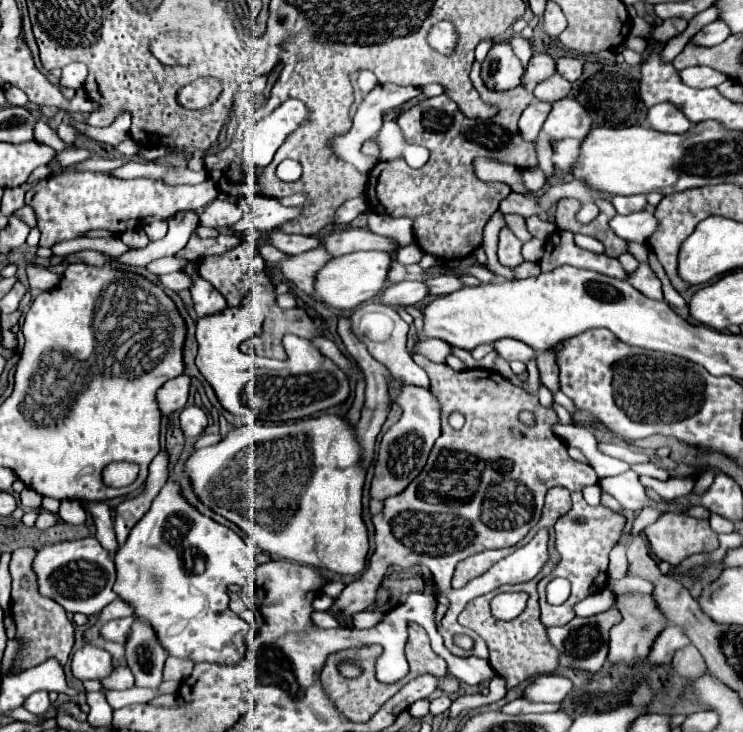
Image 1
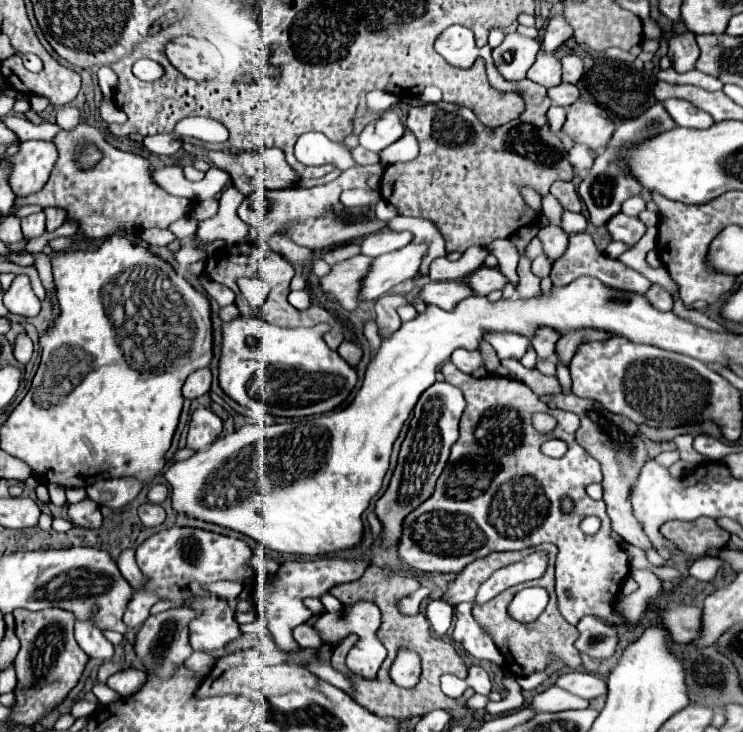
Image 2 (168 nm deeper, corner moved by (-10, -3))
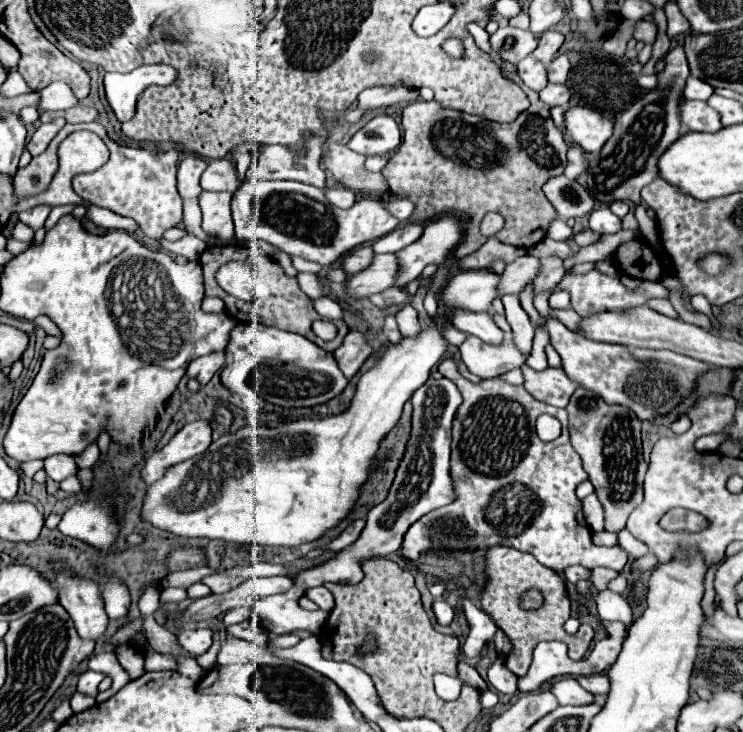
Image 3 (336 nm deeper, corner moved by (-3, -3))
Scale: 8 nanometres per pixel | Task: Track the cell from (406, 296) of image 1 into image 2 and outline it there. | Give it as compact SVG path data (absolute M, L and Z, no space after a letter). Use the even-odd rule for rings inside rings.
M463 280L457 282L429 282L421 288L419 298L425 304L435 304L439 308L451 310L457 302L461 302L463 298L469 298L473 292L469 290L469 286Z

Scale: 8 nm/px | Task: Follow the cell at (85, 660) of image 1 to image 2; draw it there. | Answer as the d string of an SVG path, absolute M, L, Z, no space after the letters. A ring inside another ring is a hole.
M77 622L75 624L75 640L89 658L97 658L101 662L107 662L107 660L113 660L113 656L115 656L113 644L91 622L87 622L87 624Z

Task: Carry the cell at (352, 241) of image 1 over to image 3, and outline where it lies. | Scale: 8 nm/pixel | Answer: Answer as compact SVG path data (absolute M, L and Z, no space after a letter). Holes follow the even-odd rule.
M406 222L404 226L396 228L394 232L390 232L388 236L376 240L372 244L374 252L398 252L402 248L406 248L408 244L416 242L424 232L424 224L422 222Z

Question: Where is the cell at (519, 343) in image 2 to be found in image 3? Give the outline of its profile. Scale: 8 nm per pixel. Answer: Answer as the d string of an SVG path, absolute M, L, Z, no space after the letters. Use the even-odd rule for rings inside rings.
M452 310L448 316L448 324L452 324L456 330L476 336L486 344L502 344L504 332L496 326L490 312L468 312L468 310Z

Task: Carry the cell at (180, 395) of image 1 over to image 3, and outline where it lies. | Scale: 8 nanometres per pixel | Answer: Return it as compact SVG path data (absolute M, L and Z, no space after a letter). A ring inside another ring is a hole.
M220 350L220 352L212 352L208 356L200 356L200 358L194 358L188 366L188 376L190 378L198 378L198 382L204 386L210 382L210 378L222 370L226 364L226 352Z

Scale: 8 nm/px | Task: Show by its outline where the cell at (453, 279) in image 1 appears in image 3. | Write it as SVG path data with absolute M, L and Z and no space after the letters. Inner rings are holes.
M526 254L506 266L504 274L500 276L498 288L502 294L520 294L528 284L536 280L538 274L540 274L540 260Z

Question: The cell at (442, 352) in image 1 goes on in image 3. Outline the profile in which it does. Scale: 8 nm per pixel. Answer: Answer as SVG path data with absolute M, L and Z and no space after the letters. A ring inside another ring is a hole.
M470 336L460 346L460 354L468 370L482 380L496 378L496 376L506 374L508 370L520 368L528 358L528 354L516 348L510 336L506 336L504 344L498 344L498 346L484 344L476 336Z

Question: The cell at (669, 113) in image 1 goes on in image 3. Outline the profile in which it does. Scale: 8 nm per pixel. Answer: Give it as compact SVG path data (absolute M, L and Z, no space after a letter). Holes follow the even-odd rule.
M686 100L680 106L682 124L696 132L716 132L722 128L720 114L700 100Z

